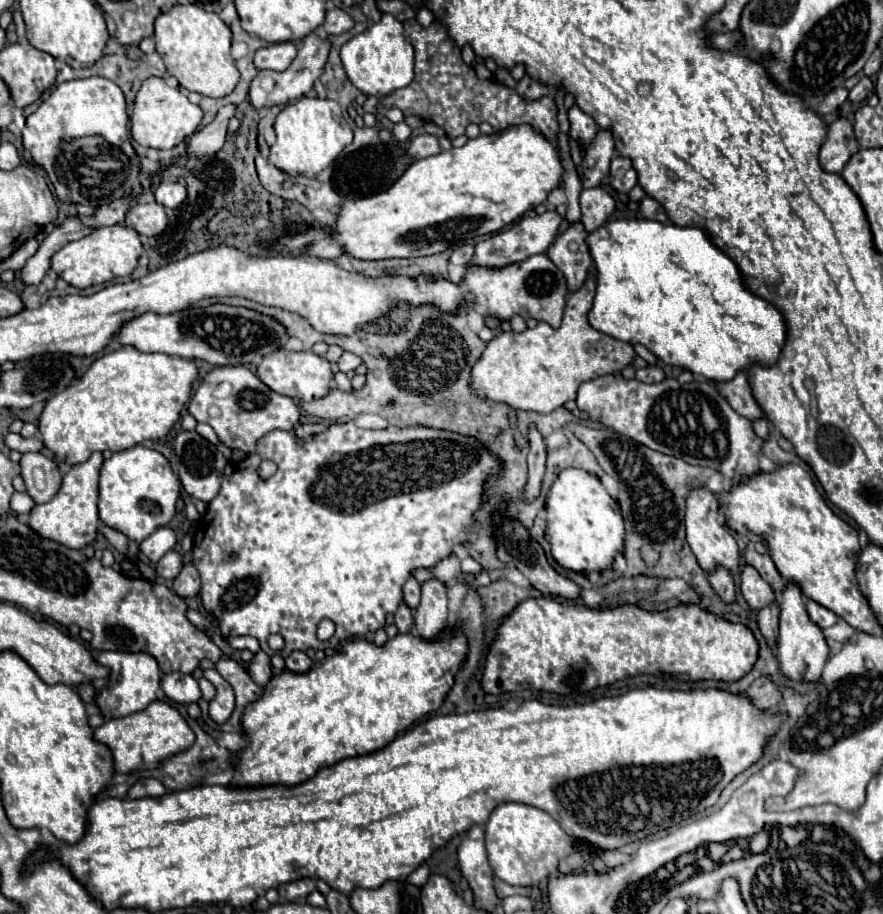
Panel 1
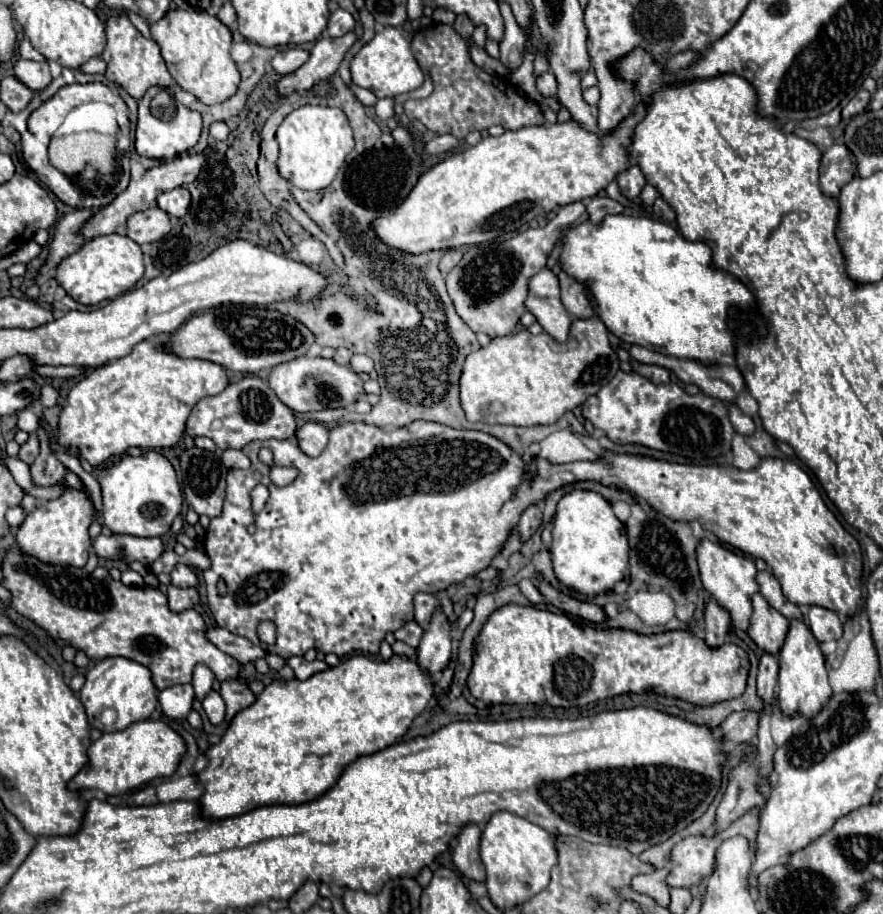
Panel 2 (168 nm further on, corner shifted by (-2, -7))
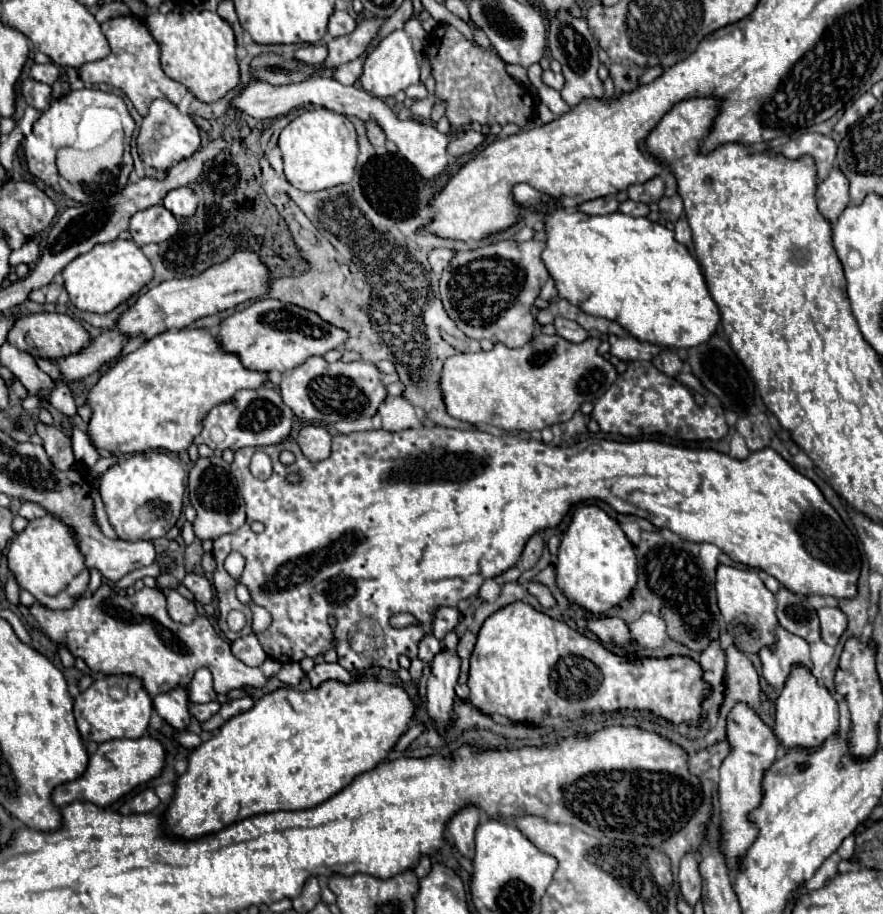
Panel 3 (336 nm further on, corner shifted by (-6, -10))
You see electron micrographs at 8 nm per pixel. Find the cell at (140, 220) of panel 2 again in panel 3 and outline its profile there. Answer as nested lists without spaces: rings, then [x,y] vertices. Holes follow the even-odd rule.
[[[151,206],[147,210],[141,210],[133,214],[131,218],[131,238],[135,244],[145,246],[145,244],[159,244],[175,236],[179,224],[175,216],[165,208],[165,206]]]

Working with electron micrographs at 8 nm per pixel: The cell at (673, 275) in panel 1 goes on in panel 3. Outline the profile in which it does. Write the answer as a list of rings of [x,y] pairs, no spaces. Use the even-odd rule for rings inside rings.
[[[523,182],[515,184],[511,194],[513,200],[523,208],[537,208],[541,204],[549,206],[543,222],[547,248],[543,250],[541,260],[555,282],[559,298],[569,300],[587,314],[619,322],[631,336],[641,342],[683,350],[699,346],[715,334],[719,324],[719,310],[707,290],[701,266],[695,256],[675,240],[669,228],[651,222],[649,218],[633,218],[623,212],[613,212],[605,216],[587,216],[579,210],[567,212],[563,208],[557,208],[555,198],[545,196]]]

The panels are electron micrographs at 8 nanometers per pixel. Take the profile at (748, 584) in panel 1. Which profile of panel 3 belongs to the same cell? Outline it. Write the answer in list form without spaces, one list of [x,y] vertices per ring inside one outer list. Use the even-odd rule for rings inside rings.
[[[777,628],[777,644],[775,650],[765,648],[759,652],[763,664],[763,678],[771,688],[781,690],[791,674],[793,666],[803,666],[813,670],[809,658],[809,644],[795,634],[789,634],[785,628]]]

